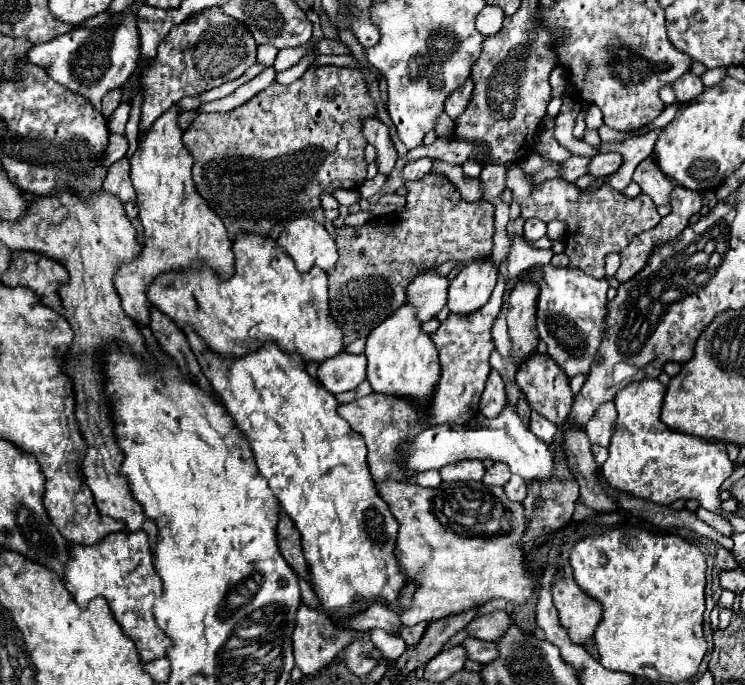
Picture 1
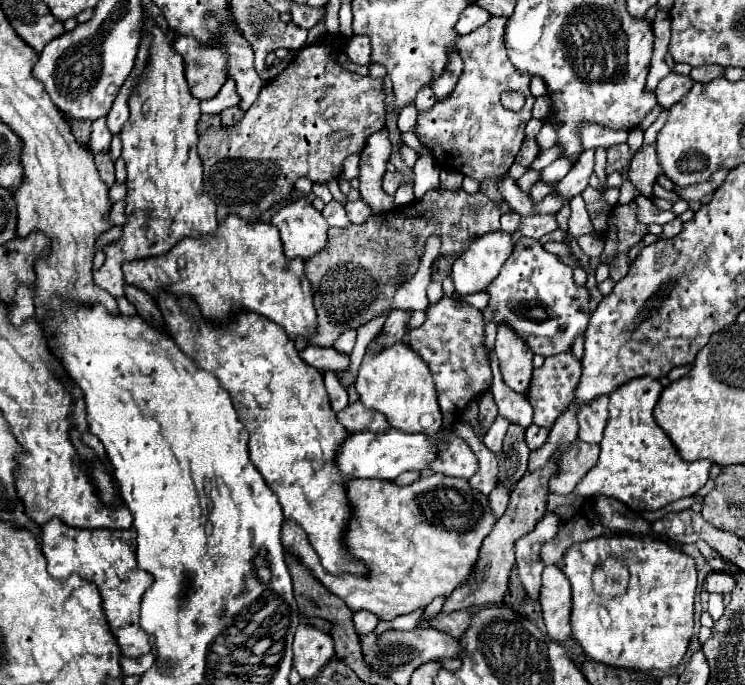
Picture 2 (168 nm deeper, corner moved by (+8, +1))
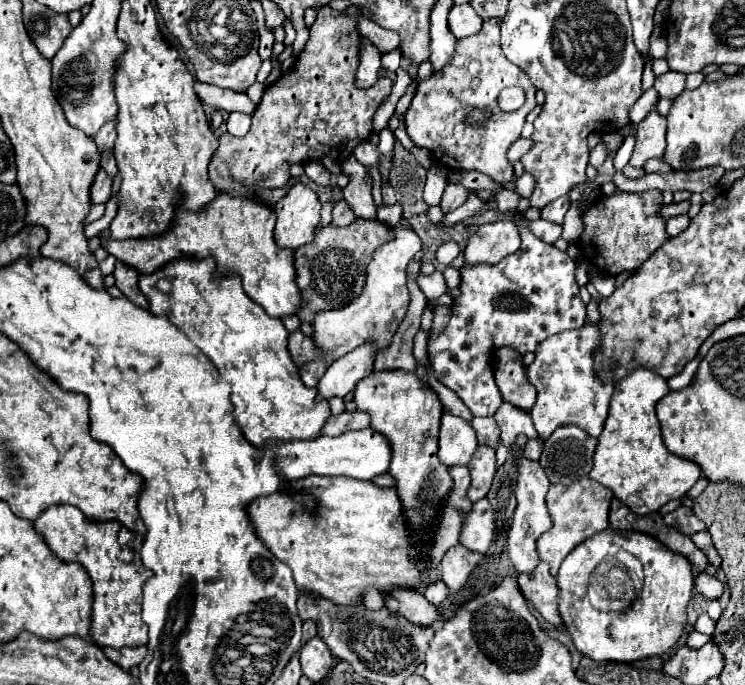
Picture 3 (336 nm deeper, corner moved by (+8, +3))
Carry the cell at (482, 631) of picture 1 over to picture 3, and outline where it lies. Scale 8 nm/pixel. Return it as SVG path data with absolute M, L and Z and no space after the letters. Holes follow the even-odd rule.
M396 588L392 596L384 596L384 602L392 614L400 614L408 618L412 624L434 626L440 620L440 610L434 604L430 604L418 590Z

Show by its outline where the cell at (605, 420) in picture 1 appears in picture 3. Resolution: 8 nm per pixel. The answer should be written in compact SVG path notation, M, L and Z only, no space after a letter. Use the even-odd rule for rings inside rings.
M586 324L582 328L566 330L544 340L544 344L540 344L536 350L536 360L528 366L528 378L538 392L530 416L540 438L546 440L556 428L564 424L574 424L594 438L600 436L614 384L600 382L594 376L594 348L598 338L598 328L594 324Z

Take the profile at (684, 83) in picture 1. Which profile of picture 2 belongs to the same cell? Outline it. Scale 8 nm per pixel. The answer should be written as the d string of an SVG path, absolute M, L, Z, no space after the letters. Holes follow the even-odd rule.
M670 72L664 80L660 80L658 88L656 88L656 98L658 98L658 104L662 108L670 108L672 104L680 102L688 90L692 88L692 78L690 76L682 76L682 74L676 74L676 72Z

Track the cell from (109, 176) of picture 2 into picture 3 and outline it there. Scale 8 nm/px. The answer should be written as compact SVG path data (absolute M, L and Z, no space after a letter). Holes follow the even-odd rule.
M104 168L98 170L96 178L94 178L94 184L92 184L92 202L98 204L98 202L106 202L110 198L110 192L112 192L112 178L106 174Z

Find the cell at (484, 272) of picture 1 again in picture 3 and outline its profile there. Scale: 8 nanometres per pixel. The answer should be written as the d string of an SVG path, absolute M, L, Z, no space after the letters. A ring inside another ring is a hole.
M498 220L498 222L488 222L480 226L476 234L470 236L468 246L464 250L464 262L466 264L498 264L500 258L514 254L520 248L520 236L516 224L512 220Z

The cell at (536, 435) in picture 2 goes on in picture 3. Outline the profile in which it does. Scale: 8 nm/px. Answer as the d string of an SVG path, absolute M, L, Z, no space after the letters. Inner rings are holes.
M534 438L534 440L528 440L526 446L524 446L524 456L530 458L530 460L538 460L540 454L542 454L542 438Z

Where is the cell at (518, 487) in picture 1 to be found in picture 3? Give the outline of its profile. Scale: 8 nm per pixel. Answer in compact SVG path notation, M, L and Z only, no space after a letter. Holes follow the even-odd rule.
M486 498L474 504L474 510L468 514L468 520L462 528L462 544L472 552L488 552L496 536L496 510Z

